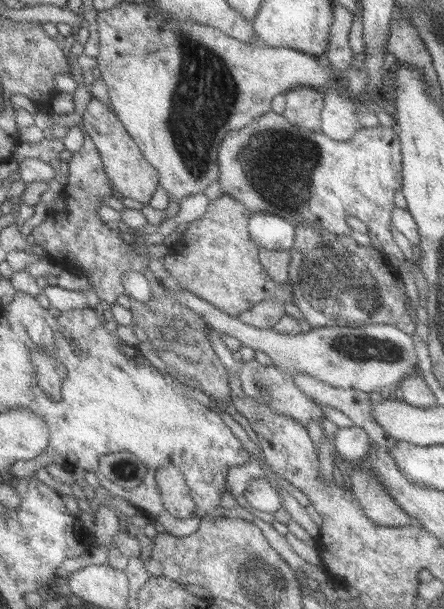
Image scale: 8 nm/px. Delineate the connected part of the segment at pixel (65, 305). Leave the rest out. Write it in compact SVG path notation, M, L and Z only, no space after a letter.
M56 285L43 289L43 294L49 300L50 305L60 312L82 309L84 307L94 309L101 301L94 289L88 289L88 291L70 291Z

